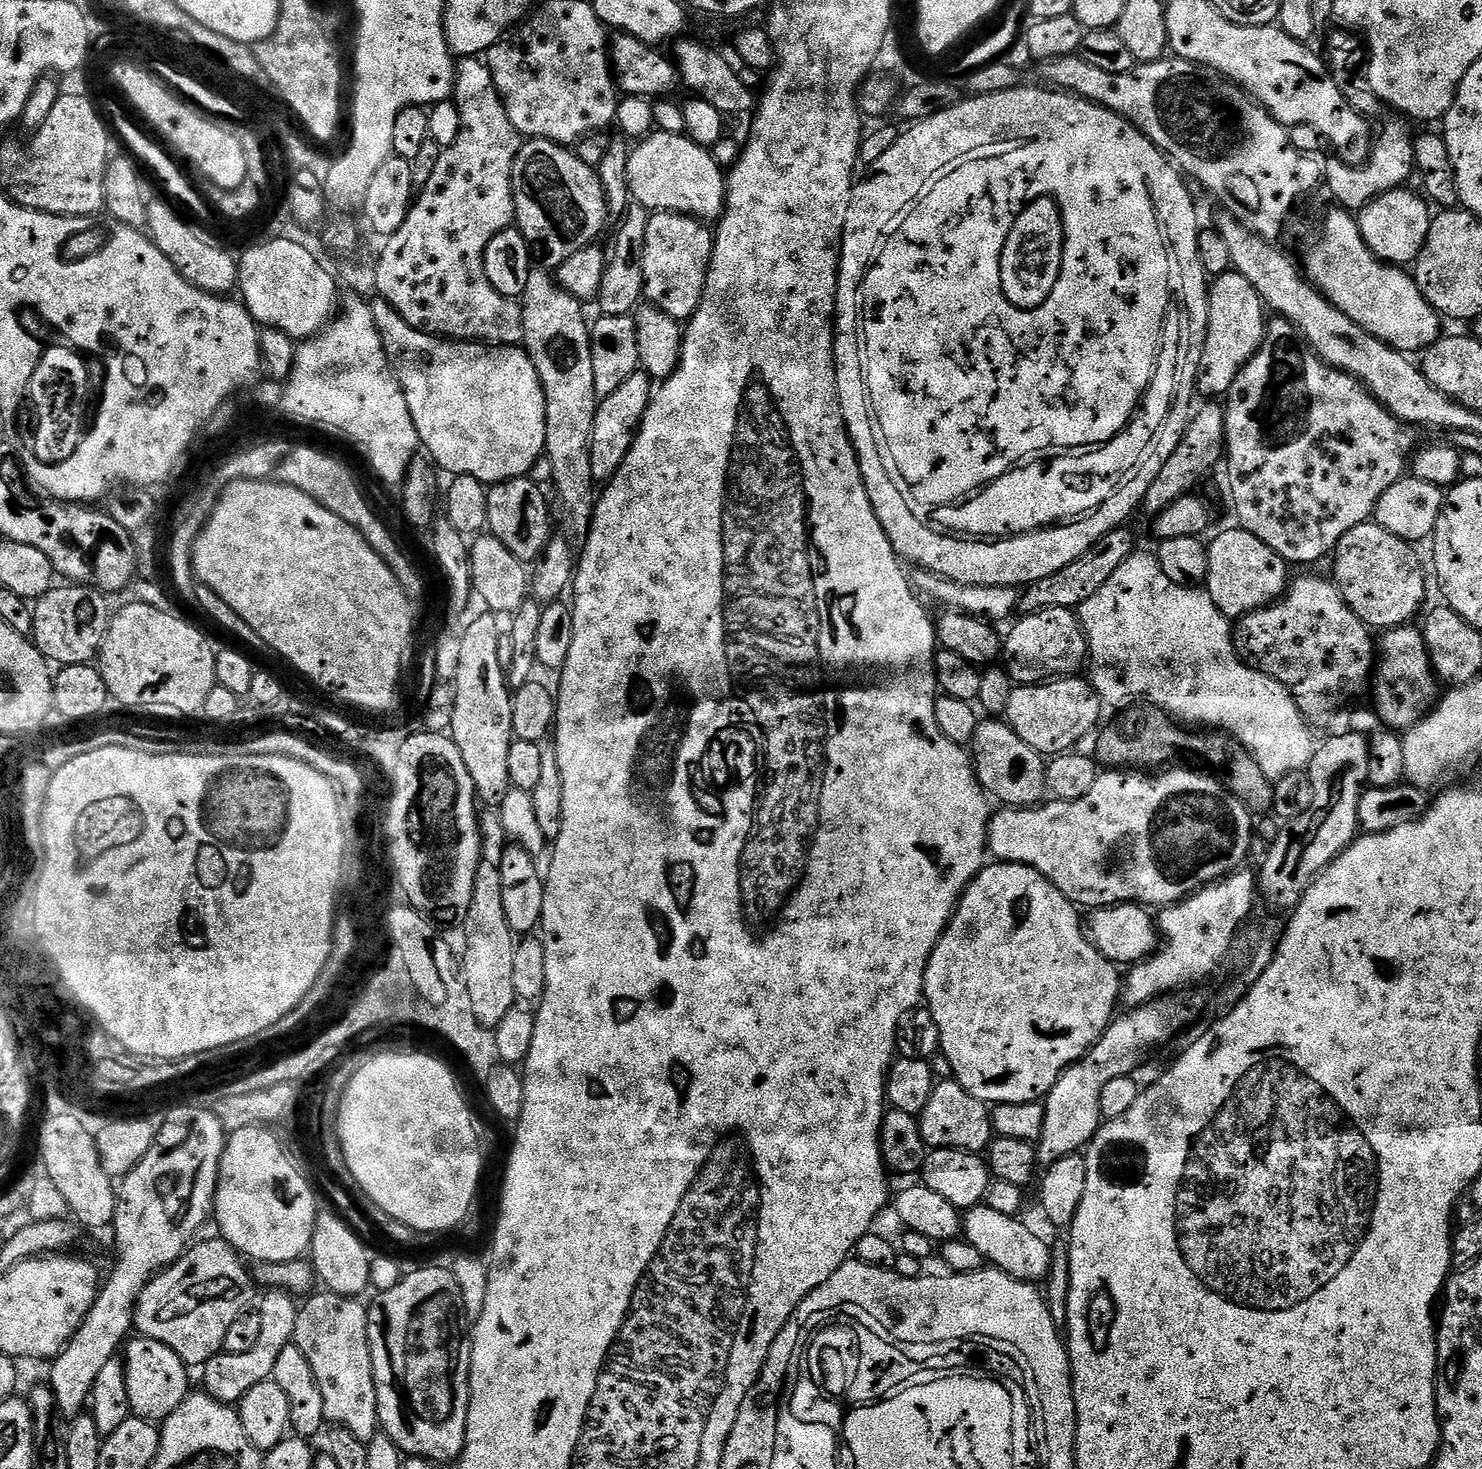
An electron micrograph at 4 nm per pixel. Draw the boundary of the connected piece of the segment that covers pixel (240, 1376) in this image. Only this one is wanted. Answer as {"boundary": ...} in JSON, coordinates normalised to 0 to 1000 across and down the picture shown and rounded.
{"boundary":[[[190,877],[179,879],[175,883],[174,892],[177,897],[177,908],[169,919],[166,919],[166,922],[155,922],[150,920],[148,923],[142,924],[136,930],[136,934],[138,934],[137,947],[145,953],[148,953],[149,956],[161,956],[162,953],[166,952],[166,948],[171,943],[174,943],[174,941],[184,939],[185,926],[190,922],[190,919],[193,919],[193,916],[198,913],[198,905],[201,903],[202,892],[200,883],[198,880],[192,880]]]}

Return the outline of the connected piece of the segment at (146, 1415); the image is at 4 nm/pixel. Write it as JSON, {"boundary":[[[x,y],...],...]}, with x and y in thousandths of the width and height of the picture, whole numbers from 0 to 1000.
{"boundary":[[[89,911],[86,913],[83,918],[82,925],[85,933],[85,946],[88,949],[90,965],[101,968],[110,968],[127,952],[128,950],[128,929],[124,929],[123,924],[120,924],[120,922],[115,919],[115,916],[106,912]]]}

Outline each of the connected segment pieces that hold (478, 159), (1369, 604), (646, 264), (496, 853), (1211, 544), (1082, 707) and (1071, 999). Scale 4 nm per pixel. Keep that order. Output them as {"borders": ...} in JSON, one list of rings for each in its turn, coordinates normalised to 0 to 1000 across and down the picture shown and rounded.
{"borders":[[[[314,38],[308,43],[306,70],[309,72],[309,78],[312,78],[312,88],[309,88],[309,97],[306,97],[306,99],[298,103],[292,120],[287,125],[286,128],[283,129],[279,140],[275,144],[274,151],[271,151],[271,154],[267,159],[258,164],[259,170],[256,172],[256,177],[253,178],[254,199],[256,204],[263,206],[263,208],[266,208],[266,211],[269,211],[269,214],[271,214],[271,216],[274,216],[274,219],[277,219],[277,222],[279,222],[291,229],[330,236],[351,236],[354,233],[354,210],[346,202],[336,200],[336,197],[333,197],[333,195],[331,195],[331,189],[328,189],[327,174],[329,165],[339,157],[346,155],[348,148],[347,132],[345,131],[345,116],[347,116],[347,108],[350,108],[352,93],[351,89],[347,86],[347,83],[344,83],[344,78],[341,78],[341,72],[333,59],[333,53],[326,40]]],[[[927,355],[914,358],[914,361],[906,364],[902,369],[898,394],[906,407],[908,407],[911,415],[914,415],[924,428],[947,428],[952,425],[955,419],[959,419],[964,398],[955,375],[949,368],[938,364],[938,361],[933,361],[933,358]]],[[[440,144],[436,154],[436,170],[433,176],[435,204],[452,216],[464,219],[471,211],[476,197],[480,178],[482,158],[476,150],[459,144]]],[[[327,551],[324,557],[324,589],[320,595],[320,611],[317,611],[317,619],[314,622],[313,634],[313,652],[312,649],[312,666],[316,674],[320,693],[328,700],[334,701],[336,696],[350,681],[347,677],[347,647],[349,638],[341,628],[341,619],[339,615],[339,581],[343,577],[344,570],[340,564],[337,552]]],[[[832,358],[827,362],[821,364],[818,368],[814,368],[815,371],[815,393],[814,402],[816,407],[819,407],[819,413],[825,415],[825,418],[829,422],[836,423],[837,419],[848,417],[850,414],[855,414],[860,411],[867,403],[870,397],[870,385],[852,366],[846,366],[839,359]]],[[[728,459],[719,460],[703,466],[684,468],[677,489],[684,497],[684,500],[692,505],[692,508],[705,516],[709,516],[724,511],[734,500],[736,502],[740,498],[743,492],[742,482],[742,473],[733,462]]],[[[669,587],[655,600],[655,603],[650,607],[650,611],[648,612],[644,621],[642,622],[642,626],[638,630],[633,644],[630,644],[623,664],[623,683],[630,693],[630,696],[633,696],[634,716],[641,722],[645,737],[663,752],[671,753],[698,752],[704,749],[711,739],[711,737],[714,737],[715,732],[725,723],[729,722],[739,712],[741,707],[744,707],[745,702],[750,698],[754,689],[753,683],[755,684],[757,681],[757,662],[737,643],[732,627],[730,624],[729,626],[729,623],[730,623],[729,619],[724,615],[722,611],[719,611],[719,609],[717,609],[714,603],[711,603],[705,596],[702,596],[700,592],[692,588]]]]}

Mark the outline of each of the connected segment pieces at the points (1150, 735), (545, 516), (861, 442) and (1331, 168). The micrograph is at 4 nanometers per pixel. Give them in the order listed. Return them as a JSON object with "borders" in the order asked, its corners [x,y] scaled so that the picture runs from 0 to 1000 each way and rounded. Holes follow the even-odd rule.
{"borders":[[[[761,481],[754,487],[756,487],[754,490],[749,491],[748,494],[746,492],[739,502],[738,517],[740,521],[748,524],[783,524],[793,518],[791,517],[794,512],[800,512],[802,515],[810,514],[812,517],[812,522],[817,524],[829,539],[842,549],[843,553],[858,553],[858,547],[861,543],[859,529],[854,527],[841,508],[838,508],[829,499],[823,497],[802,497],[783,482],[777,481]]],[[[357,325],[340,327],[329,332],[329,359],[329,361],[347,377],[347,380],[354,383],[364,381],[367,372],[374,364],[374,349],[370,346],[368,333]]],[[[692,59],[684,61],[676,61],[665,65],[654,65],[652,67],[648,67],[644,72],[641,72],[641,75],[636,75],[628,80],[619,82],[615,86],[611,86],[608,89],[607,93],[603,97],[603,99],[601,99],[601,102],[598,102],[598,105],[595,105],[595,108],[592,108],[592,110],[590,110],[585,115],[586,120],[583,123],[581,122],[576,127],[574,143],[571,143],[570,161],[567,165],[567,189],[564,193],[564,214],[563,216],[564,268],[567,272],[570,289],[572,291],[572,297],[575,300],[575,303],[578,307],[578,312],[580,314],[580,322],[583,326],[586,338],[590,344],[590,350],[592,350],[592,355],[595,355],[595,361],[598,361],[598,366],[601,366],[601,369],[608,382],[612,383],[613,385],[615,383],[615,385],[619,387],[630,389],[652,399],[672,399],[688,401],[689,399],[700,396],[703,393],[709,393],[709,391],[714,391],[714,388],[717,388],[717,385],[722,385],[722,383],[725,383],[730,377],[733,377],[733,374],[735,374],[739,372],[746,363],[762,356],[761,353],[763,353],[764,348],[766,346],[767,348],[771,344],[773,334],[776,334],[776,328],[779,328],[779,325],[781,325],[781,320],[784,320],[787,312],[789,312],[789,309],[792,309],[792,306],[796,303],[796,300],[799,297],[799,293],[802,291],[803,281],[806,278],[804,270],[806,270],[807,267],[807,255],[811,244],[812,231],[815,227],[816,189],[824,188],[831,182],[830,170],[827,164],[825,163],[825,159],[818,154],[815,154],[810,158],[810,150],[807,148],[807,139],[804,137],[804,129],[799,126],[800,120],[798,119],[797,115],[793,111],[791,111],[789,107],[786,106],[779,98],[777,98],[776,94],[773,94],[762,82],[758,81],[754,76],[750,76],[749,74],[740,71],[736,71],[735,69],[731,68],[729,65],[724,65],[715,61],[708,61],[704,59],[701,59]],[[701,133],[713,133],[714,135],[717,150],[719,151],[720,155],[720,168],[717,173],[717,187],[714,187],[714,192],[711,192],[711,197],[709,198],[709,202],[706,203],[700,212],[693,212],[684,209],[677,203],[675,199],[676,192],[675,191],[675,176],[677,172],[679,162],[682,159],[687,146],[696,136],[699,136]],[[787,161],[788,161],[788,163],[791,163],[791,169],[794,169],[794,177],[796,177],[796,180],[804,180],[804,182],[812,182],[813,184],[791,185],[791,193],[794,193],[794,201],[796,201],[796,210],[799,210],[799,229],[796,229],[796,234],[799,234],[799,237],[796,237],[795,247],[791,248],[791,251],[783,251],[786,233],[789,231],[789,219],[791,218],[790,216],[791,203],[789,203],[789,173],[791,173],[791,169],[788,167]],[[661,293],[667,293],[667,294],[663,294],[663,295],[673,295],[676,298],[677,297],[686,298],[687,300],[687,308],[686,308],[686,305],[673,305],[673,301],[669,301],[669,298],[667,301],[668,305],[657,305],[657,295],[661,294]]],[[[945,79],[937,81],[931,91],[926,97],[926,104],[920,112],[910,112],[906,108],[894,110],[893,125],[900,133],[899,136],[904,141],[912,144],[916,144],[924,137],[928,136],[933,131],[939,131],[947,127],[952,119],[955,117],[955,100],[952,85]]]]}

